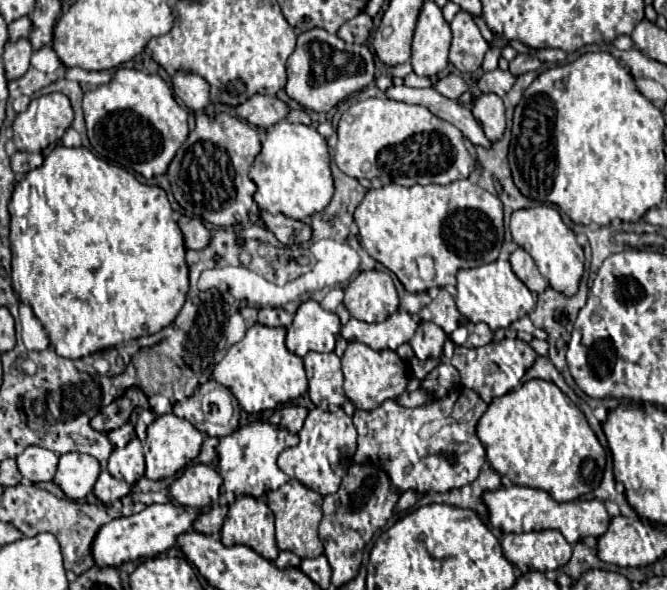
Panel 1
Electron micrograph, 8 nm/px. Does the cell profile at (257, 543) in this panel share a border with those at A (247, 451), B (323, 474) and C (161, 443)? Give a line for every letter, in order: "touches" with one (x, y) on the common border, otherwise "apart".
A: touches (250, 496)
B: apart
C: apart

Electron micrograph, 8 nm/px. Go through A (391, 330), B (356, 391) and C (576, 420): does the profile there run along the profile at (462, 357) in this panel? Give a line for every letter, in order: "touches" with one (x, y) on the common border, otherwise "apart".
A: apart
B: apart
C: touches (504, 394)

